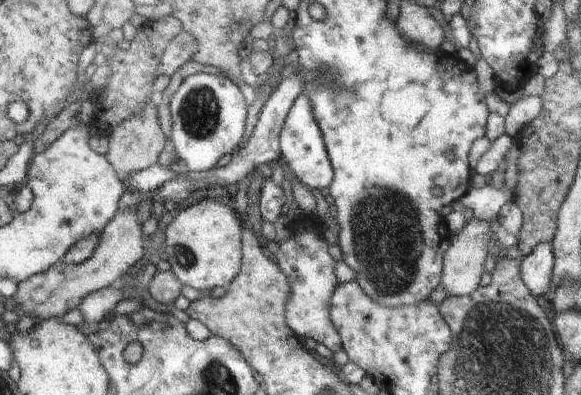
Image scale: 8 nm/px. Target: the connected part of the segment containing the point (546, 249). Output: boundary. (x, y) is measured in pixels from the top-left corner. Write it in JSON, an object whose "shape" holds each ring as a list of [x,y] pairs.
{"shape":[[[540,243],[523,260],[523,281],[534,296],[548,294],[553,284],[553,245]]]}

